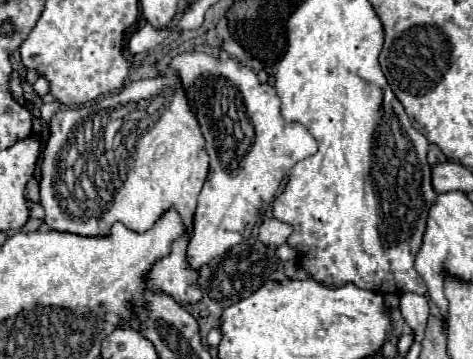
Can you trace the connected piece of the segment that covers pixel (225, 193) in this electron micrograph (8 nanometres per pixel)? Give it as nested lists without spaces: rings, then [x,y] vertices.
[[[184,52],[172,60],[172,68],[180,72],[188,100],[198,116],[202,134],[206,138],[206,150],[210,154],[210,172],[198,194],[198,206],[194,212],[194,232],[188,242],[186,260],[190,268],[200,270],[216,256],[224,254],[244,238],[252,234],[254,224],[262,218],[266,206],[272,202],[282,178],[290,168],[318,150],[316,140],[298,122],[286,122],[280,114],[280,96],[272,84],[262,84],[256,74],[236,60],[220,62],[204,52]]]

